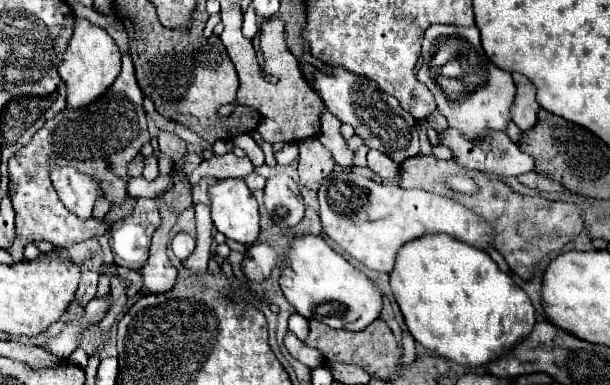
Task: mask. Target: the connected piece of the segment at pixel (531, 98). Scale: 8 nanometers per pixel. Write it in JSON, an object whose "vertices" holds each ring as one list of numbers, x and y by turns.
{"vertices":[[513,74,513,82,517,88,517,94,515,94,515,106,511,106,511,120,521,130,533,128,537,122,537,110,539,110,539,104,535,100,535,86,523,74]]}

